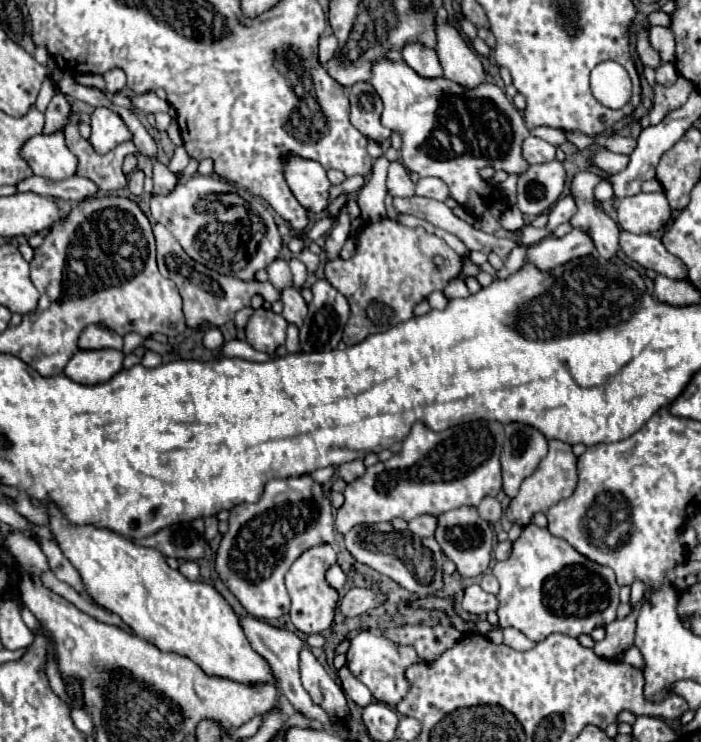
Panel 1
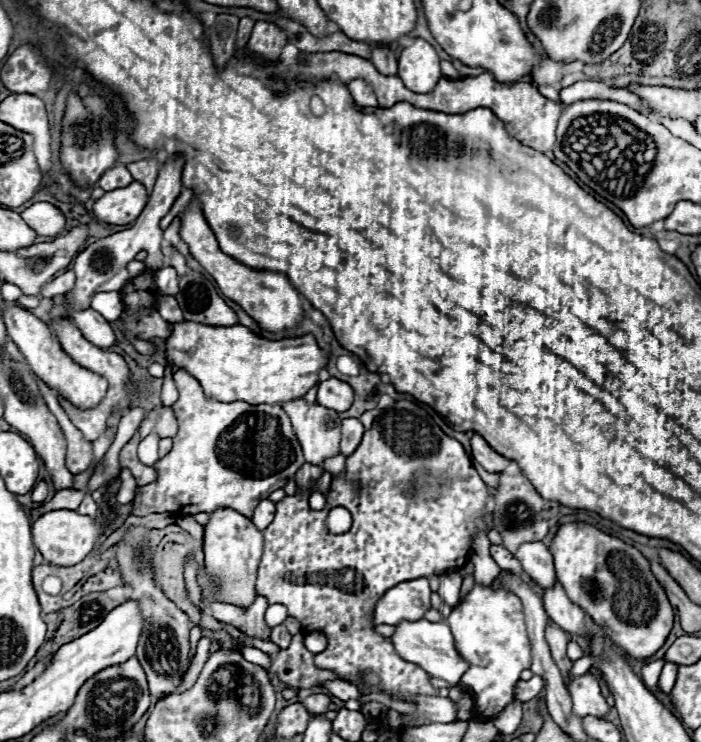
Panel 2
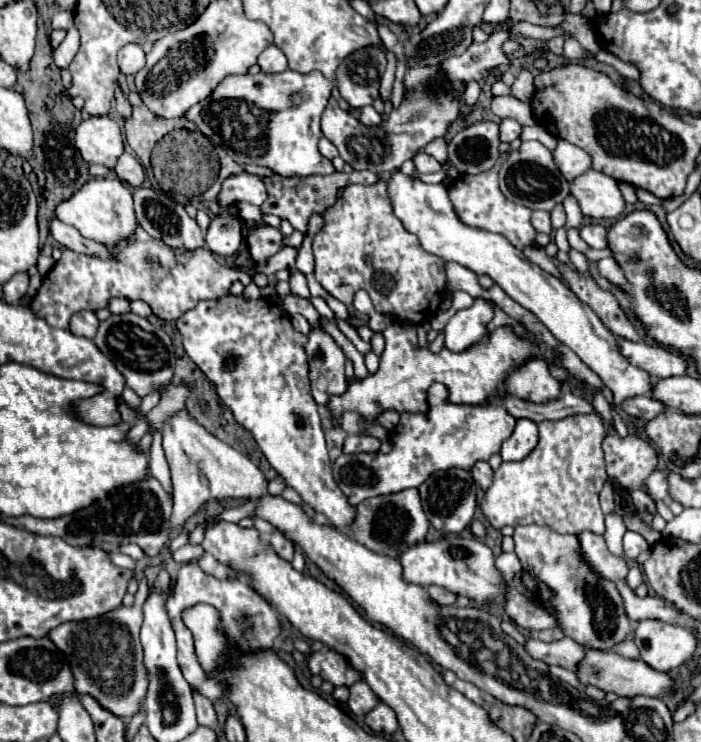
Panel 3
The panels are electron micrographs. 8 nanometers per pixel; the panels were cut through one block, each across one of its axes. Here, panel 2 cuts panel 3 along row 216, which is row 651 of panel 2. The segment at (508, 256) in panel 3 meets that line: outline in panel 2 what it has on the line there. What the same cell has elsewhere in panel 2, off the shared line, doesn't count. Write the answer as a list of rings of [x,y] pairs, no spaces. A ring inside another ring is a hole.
[[[424,618],[416,620],[416,622],[404,620],[396,626],[396,634],[392,636],[392,644],[404,660],[422,666],[430,676],[442,678],[442,680],[450,682],[450,686],[456,686],[460,682],[460,678],[466,674],[466,670],[470,668],[470,664],[458,654],[446,622],[428,622]]]

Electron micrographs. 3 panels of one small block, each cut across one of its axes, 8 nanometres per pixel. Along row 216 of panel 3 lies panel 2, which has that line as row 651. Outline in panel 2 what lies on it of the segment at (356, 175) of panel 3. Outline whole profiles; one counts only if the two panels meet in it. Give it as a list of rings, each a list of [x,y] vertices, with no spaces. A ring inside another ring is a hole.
[[[294,634],[290,648],[288,650],[278,650],[278,654],[272,656],[272,674],[276,674],[278,680],[288,684],[290,688],[312,688],[312,686],[320,684],[322,680],[334,680],[334,676],[338,676],[336,672],[322,670],[322,668],[314,666],[314,654],[306,650],[302,634]]]

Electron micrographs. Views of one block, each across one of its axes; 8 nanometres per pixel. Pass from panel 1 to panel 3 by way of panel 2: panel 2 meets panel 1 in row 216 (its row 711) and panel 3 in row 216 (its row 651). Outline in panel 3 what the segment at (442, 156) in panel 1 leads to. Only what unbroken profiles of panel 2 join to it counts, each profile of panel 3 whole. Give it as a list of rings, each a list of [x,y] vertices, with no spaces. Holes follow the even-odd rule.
[[[500,154],[496,166],[490,172],[477,175],[462,175],[458,176],[452,186],[450,186],[450,200],[454,204],[456,216],[474,228],[482,228],[488,232],[496,232],[502,234],[510,244],[514,244],[518,250],[524,250],[526,246],[530,246],[536,238],[536,228],[530,222],[530,214],[532,210],[514,202],[508,202],[500,188],[498,188],[498,168],[506,159],[504,154]]]

